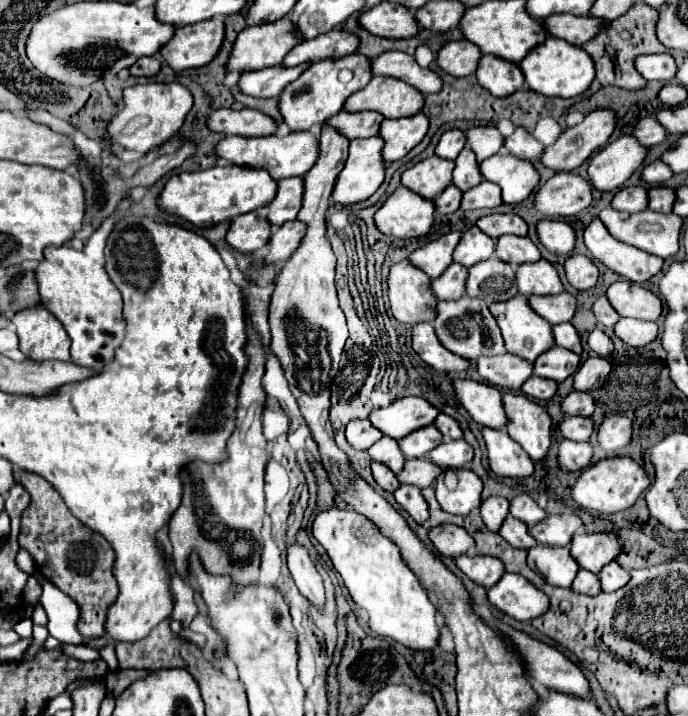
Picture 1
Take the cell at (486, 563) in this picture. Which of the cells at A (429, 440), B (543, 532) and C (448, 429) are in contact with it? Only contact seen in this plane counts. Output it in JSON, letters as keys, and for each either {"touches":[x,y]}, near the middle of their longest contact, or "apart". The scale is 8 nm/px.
{"A":"apart","B":"apart","C":"apart"}

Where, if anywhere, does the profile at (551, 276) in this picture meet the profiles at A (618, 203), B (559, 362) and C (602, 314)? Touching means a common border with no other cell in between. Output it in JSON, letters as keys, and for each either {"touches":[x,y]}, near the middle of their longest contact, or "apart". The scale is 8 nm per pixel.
{"A":"apart","B":"apart","C":"apart"}

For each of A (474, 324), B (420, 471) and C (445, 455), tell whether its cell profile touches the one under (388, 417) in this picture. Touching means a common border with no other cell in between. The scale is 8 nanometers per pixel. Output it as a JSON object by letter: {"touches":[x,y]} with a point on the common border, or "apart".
{"A":"apart","B":"apart","C":"apart"}

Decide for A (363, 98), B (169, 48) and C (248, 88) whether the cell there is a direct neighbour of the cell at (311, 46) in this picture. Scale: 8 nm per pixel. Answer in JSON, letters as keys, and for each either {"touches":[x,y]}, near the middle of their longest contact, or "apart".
{"A":"apart","B":"apart","C":{"touches":[292,66]}}

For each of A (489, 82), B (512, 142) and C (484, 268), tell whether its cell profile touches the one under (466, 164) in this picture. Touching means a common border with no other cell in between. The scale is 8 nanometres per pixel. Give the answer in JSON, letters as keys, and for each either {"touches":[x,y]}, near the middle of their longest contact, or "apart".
{"A":"apart","B":"apart","C":"apart"}

